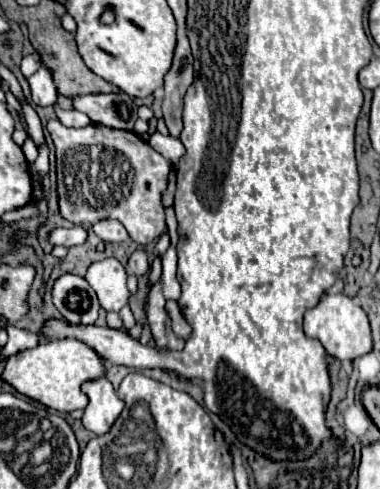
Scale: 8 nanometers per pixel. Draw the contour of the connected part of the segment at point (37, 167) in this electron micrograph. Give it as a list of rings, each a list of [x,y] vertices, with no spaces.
[[[43,143],[43,145],[39,145],[39,157],[37,157],[37,161],[31,163],[31,173],[33,175],[39,173],[43,177],[47,171],[49,171],[49,147],[47,147],[47,143]]]

